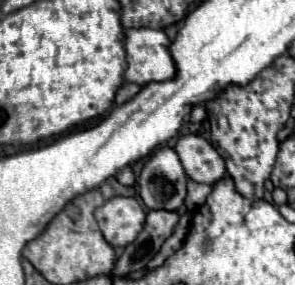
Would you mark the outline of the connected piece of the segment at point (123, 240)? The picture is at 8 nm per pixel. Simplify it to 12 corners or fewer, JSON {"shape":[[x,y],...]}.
{"shape":[[113,197],[95,219],[109,245],[125,247],[143,229],[135,197]]}

